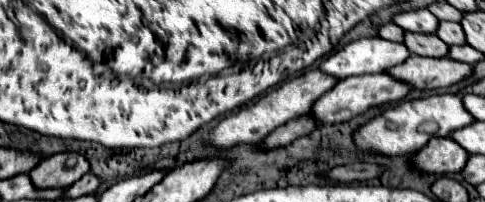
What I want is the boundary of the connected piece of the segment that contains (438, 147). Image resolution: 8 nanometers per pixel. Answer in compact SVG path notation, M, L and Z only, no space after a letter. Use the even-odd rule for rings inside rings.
M431 138L425 148L413 158L415 168L429 174L457 174L465 168L469 152L463 150L453 138Z

